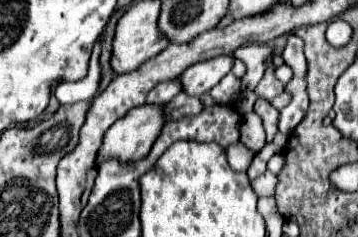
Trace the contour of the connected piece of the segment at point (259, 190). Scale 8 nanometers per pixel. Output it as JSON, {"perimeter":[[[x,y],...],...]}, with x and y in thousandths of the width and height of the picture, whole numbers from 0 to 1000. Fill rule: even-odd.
{"perimeter":[[[740,722],[740,730],[735,730],[723,755],[712,755],[701,781],[707,781],[707,797],[712,797],[712,814],[718,814],[723,831],[768,831],[768,789],[774,789],[774,772],[779,772],[774,738],[757,730],[757,722]]]}

